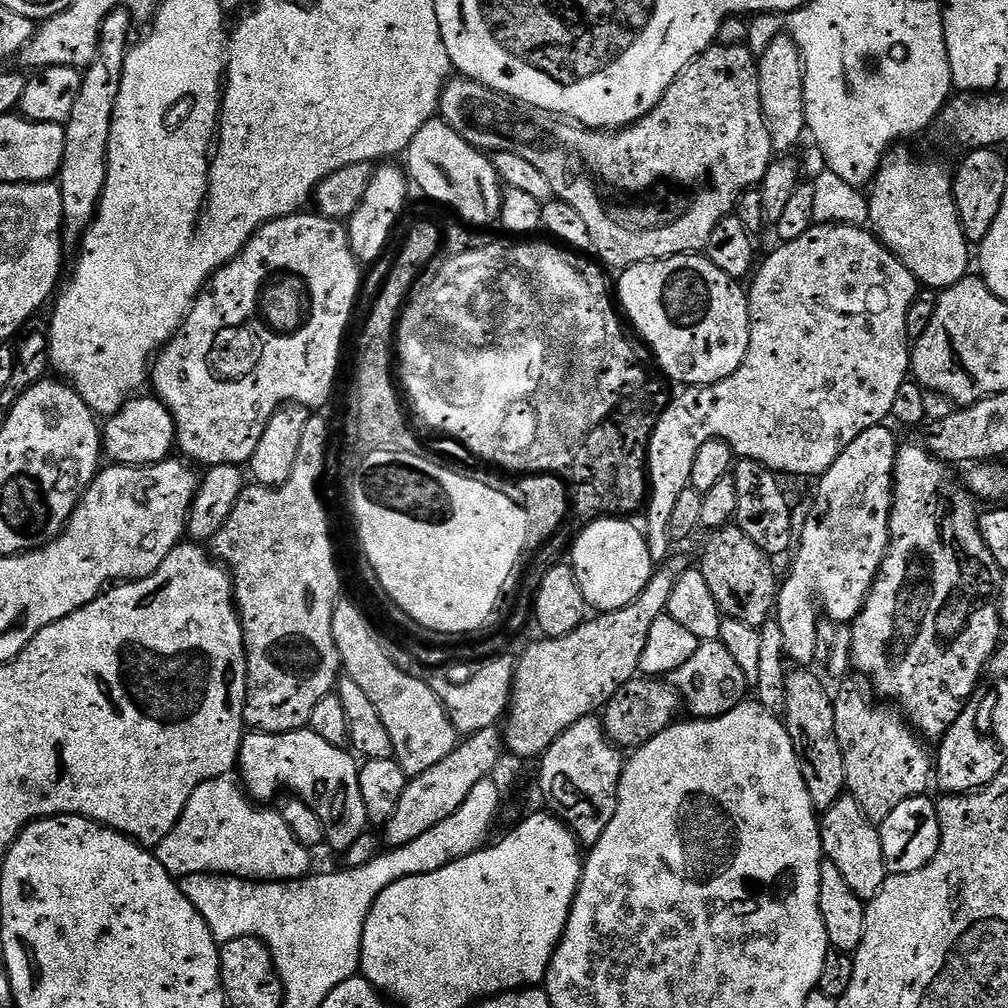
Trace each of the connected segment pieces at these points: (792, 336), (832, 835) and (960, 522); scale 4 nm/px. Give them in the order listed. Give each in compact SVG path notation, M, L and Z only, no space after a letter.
M813 223L811 228L802 234L802 238L783 241L764 261L759 261L752 285L747 285L748 317L750 318L750 346L746 350L746 358L730 378L720 380L717 384L703 386L688 386L672 405L661 411L652 436L648 440L648 455L646 457L646 509L648 508L648 549L653 561L663 562L669 559L668 547L674 544L668 535L670 517L674 514L674 505L692 482L692 463L698 450L710 440L724 440L732 447L737 457L753 460L762 466L772 469L777 474L785 472L788 476L813 476L819 478L830 466L834 466L834 458L858 438L866 430L883 425L892 415L894 397L898 389L906 383L910 376L910 337L906 330L906 314L910 310L910 302L914 302L918 285L914 274L902 266L902 262L889 250L878 237L867 227L856 227L852 224L841 223Z
M850 794L842 795L819 817L820 841L824 855L846 878L850 890L858 894L865 902L872 900L882 890L884 880L890 875L886 862L882 858L882 838L877 825L870 823L862 806Z
M901 443L897 447L896 461L892 471L892 513L888 519L888 551L885 552L884 560L881 561L880 568L877 570L876 579L872 581L872 587L868 590L864 608L850 624L850 629L852 628L852 636L850 635L851 667L856 667L862 675L872 679L873 689L871 688L871 691L877 697L887 698L889 701L900 700L899 707L902 709L903 715L910 721L911 727L925 741L933 740L933 742L939 741L943 737L944 733L948 731L948 727L960 717L960 711L965 704L973 699L975 692L972 691L975 690L976 683L980 680L980 674L985 673L988 661L992 659L1002 640L1000 637L1002 621L998 607L998 581L1001 579L999 576L1002 576L1002 569L996 565L994 554L990 554L980 533L978 511L976 512L977 501L959 479L952 480L952 472L953 469L937 456L933 456L923 443Z

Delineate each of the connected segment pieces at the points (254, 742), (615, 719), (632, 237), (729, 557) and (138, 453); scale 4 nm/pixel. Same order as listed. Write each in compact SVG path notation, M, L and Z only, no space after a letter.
M309 727L293 732L249 731L240 744L238 776L244 791L253 801L272 802L268 800L274 799L283 788L289 788L293 797L305 800L322 822L327 847L332 847L336 854L344 853L347 848L354 846L354 842L358 842L358 838L362 838L364 832L369 831L366 802L362 802L357 757L351 751L330 746L330 742L318 738L318 734L314 734Z
M637 678L626 682L604 705L604 734L617 749L635 750L677 723L679 712L682 712L682 701L671 683L660 678Z
M716 44L705 50L701 56L695 56L676 75L664 97L641 120L616 131L585 128L583 124L575 123L563 116L555 116L553 112L532 108L520 100L512 100L500 92L482 86L476 80L467 78L452 78L444 85L439 96L438 116L439 119L446 121L467 144L479 148L485 154L509 152L510 154L518 154L518 158L526 158L526 162L530 162L530 166L534 166L534 170L538 170L538 174L543 174L546 177L546 182L550 182L553 197L574 206L574 210L578 210L582 222L586 222L586 230L590 230L591 251L600 255L602 263L609 264L610 267L616 268L615 270L623 270L647 260L665 260L671 256L703 253L714 226L722 218L735 213L736 203L740 201L743 192L755 189L764 181L766 170L774 159L774 149L770 142L770 132L766 130L766 122L762 114L760 91L758 90L759 73L758 60L751 48L744 44Z
M725 526L715 529L712 536L704 544L704 553L700 556L698 567L702 578L706 578L706 586L710 586L710 594L714 594L714 602L718 602L721 613L729 620L746 622L751 628L761 629L768 619L773 615L776 607L776 594L778 591L778 576L772 569L773 561L740 528Z
M155 395L129 398L102 424L102 452L112 464L129 464L141 468L147 464L161 464L173 455L176 443L176 423L170 410Z

